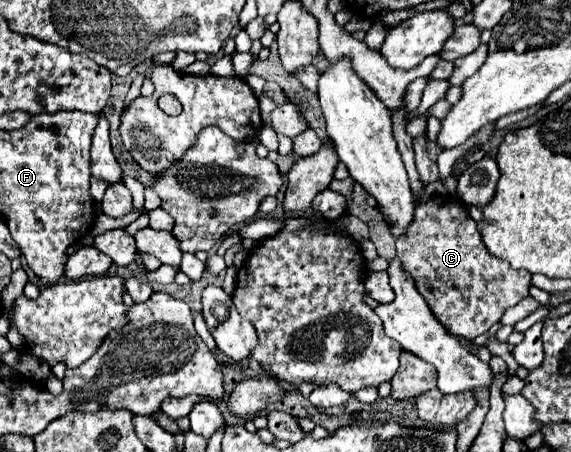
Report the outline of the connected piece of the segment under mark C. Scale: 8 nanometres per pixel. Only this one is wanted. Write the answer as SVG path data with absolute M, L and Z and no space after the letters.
M431 196L419 204L419 208L415 210L415 218L409 224L405 236L397 238L397 258L401 260L403 270L415 280L419 294L427 300L429 308L439 318L439 322L451 334L473 340L485 334L495 322L499 322L499 318L507 308L515 306L517 302L529 296L531 274L527 270L513 270L507 264L507 260L491 256L481 240L475 220L469 218L465 206L461 212L461 204L457 200L457 208L443 208L447 202L451 204L455 200L451 200L449 196Z

